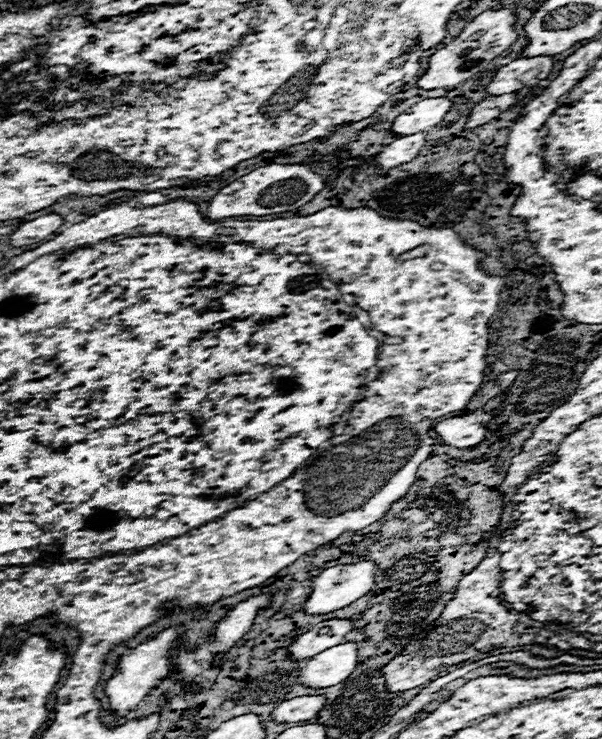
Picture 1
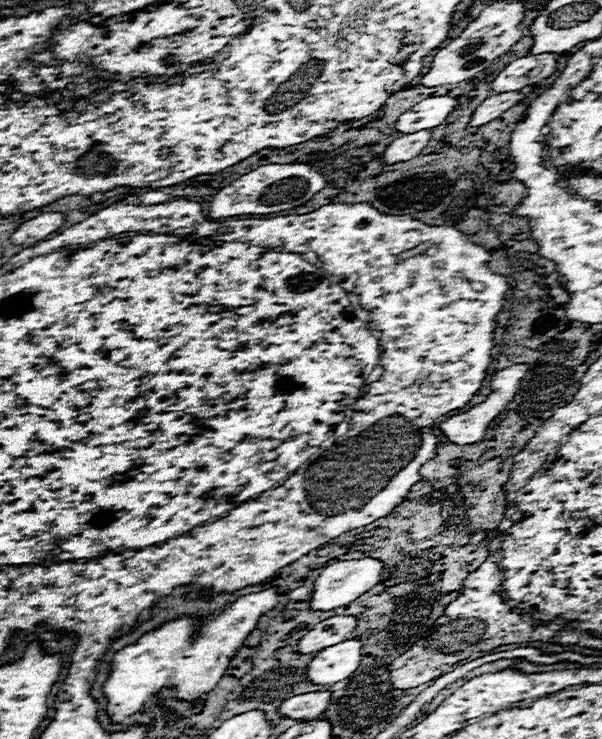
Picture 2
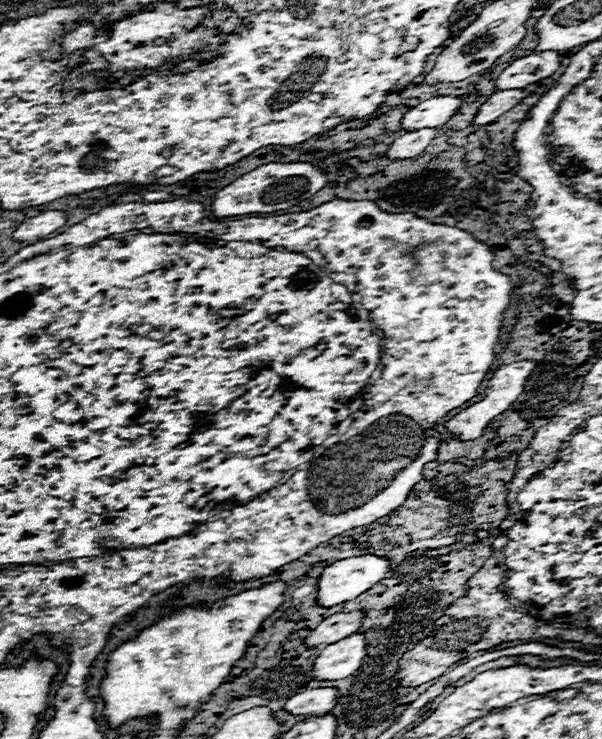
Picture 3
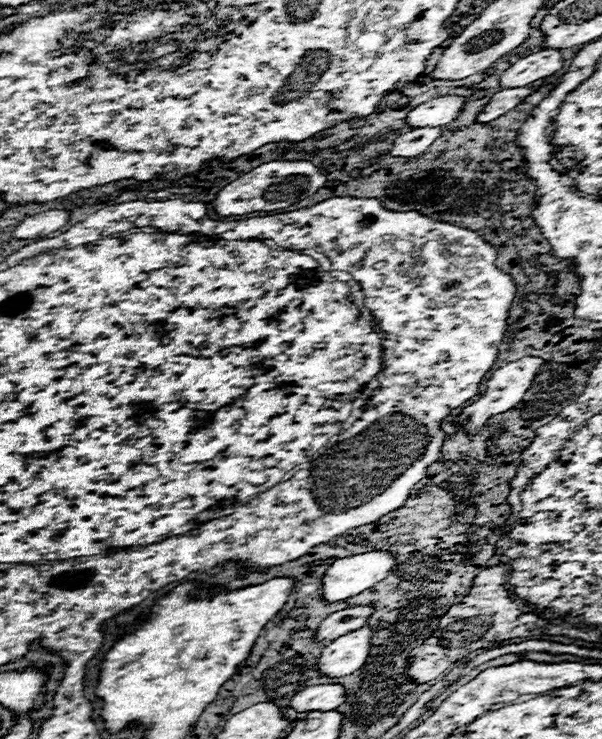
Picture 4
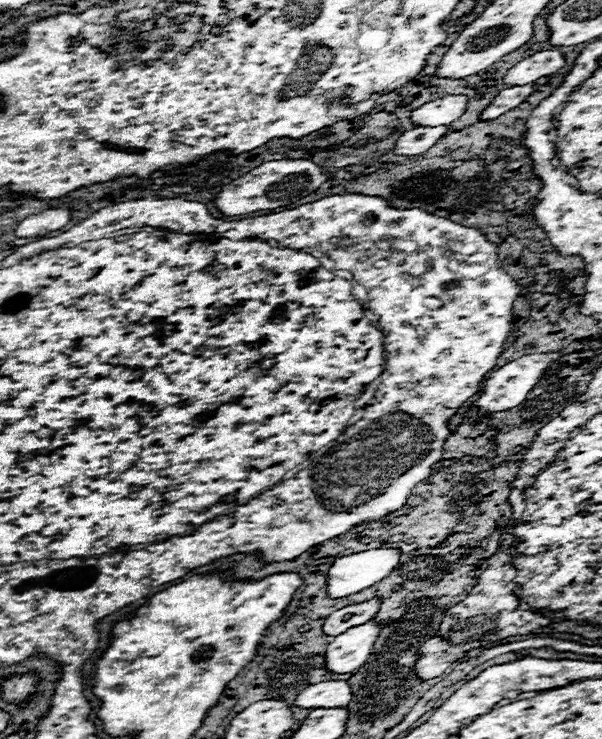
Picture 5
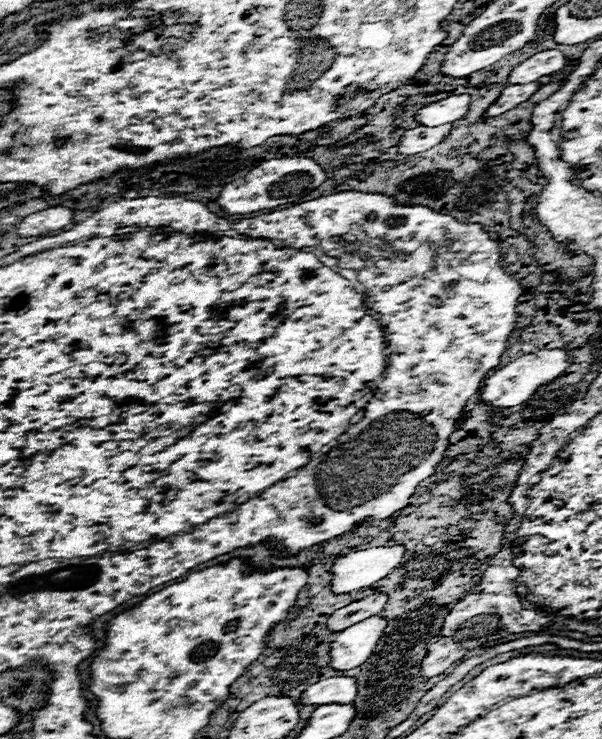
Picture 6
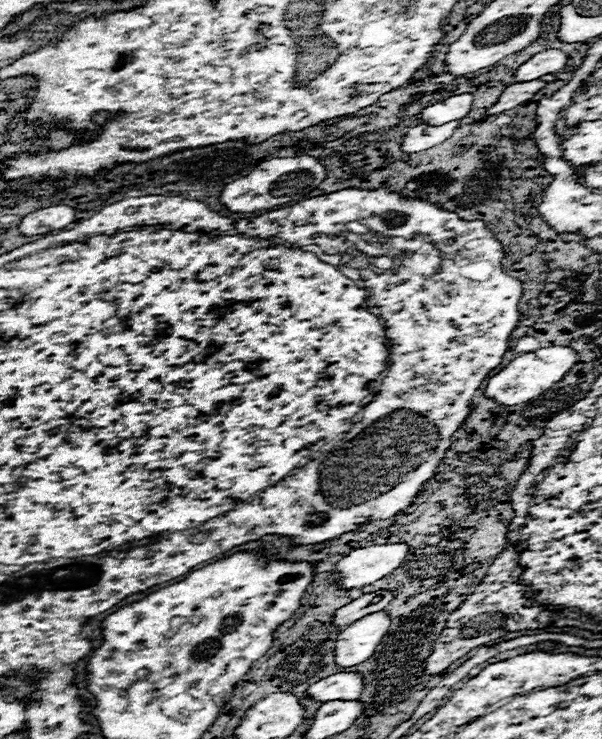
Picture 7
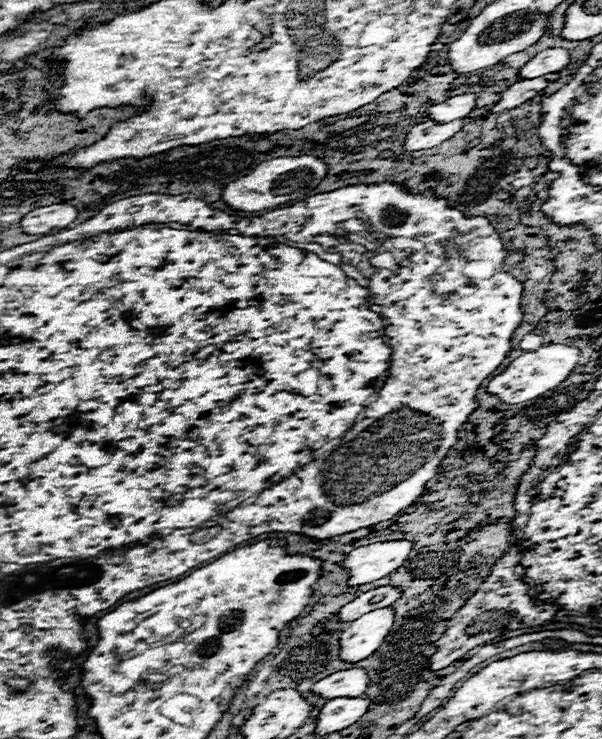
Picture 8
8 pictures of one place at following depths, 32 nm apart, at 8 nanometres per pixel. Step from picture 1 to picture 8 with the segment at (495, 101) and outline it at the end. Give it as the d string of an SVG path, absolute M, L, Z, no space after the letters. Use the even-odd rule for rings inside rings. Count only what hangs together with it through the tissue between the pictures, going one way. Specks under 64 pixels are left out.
M546 74L546 76L534 78L534 80L520 80L502 92L498 104L492 106L490 112L504 112L504 110L516 108L516 106L524 104L526 100L532 100L540 90L544 90L554 80L558 80L558 74Z

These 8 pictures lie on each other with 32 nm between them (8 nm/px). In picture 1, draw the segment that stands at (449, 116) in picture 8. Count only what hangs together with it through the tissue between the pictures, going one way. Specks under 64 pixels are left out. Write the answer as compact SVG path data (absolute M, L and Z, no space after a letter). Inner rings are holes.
M428 98L422 100L414 106L410 106L406 112L402 112L394 122L392 122L392 132L398 136L408 136L412 132L422 132L432 126L436 126L444 114L450 110L452 102L448 98Z

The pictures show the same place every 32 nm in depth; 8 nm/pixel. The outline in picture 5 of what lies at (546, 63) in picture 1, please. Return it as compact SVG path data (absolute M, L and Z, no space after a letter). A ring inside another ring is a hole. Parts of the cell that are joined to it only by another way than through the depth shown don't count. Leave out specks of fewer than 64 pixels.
M542 50L512 66L504 74L504 86L508 84L530 84L538 78L550 76L564 66L564 56L558 50Z

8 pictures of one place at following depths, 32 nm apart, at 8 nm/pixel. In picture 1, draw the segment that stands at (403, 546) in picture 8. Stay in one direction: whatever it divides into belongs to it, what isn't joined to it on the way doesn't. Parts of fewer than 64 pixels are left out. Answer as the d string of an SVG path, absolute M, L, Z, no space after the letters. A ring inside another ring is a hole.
M340 564L324 570L314 582L308 600L304 602L306 614L330 614L350 606L354 600L368 594L374 586L374 564Z

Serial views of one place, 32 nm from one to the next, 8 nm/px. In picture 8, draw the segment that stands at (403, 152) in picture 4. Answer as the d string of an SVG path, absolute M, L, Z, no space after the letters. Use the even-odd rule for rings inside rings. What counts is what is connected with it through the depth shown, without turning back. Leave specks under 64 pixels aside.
M452 120L448 124L434 124L434 122L422 122L416 124L404 140L404 150L406 152L418 152L426 148L434 148L442 144L444 140L452 138L460 128L464 126L464 120Z

